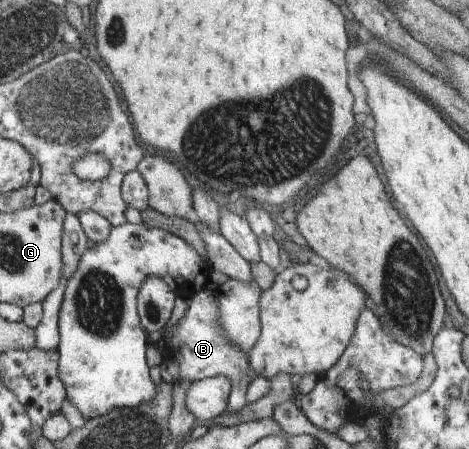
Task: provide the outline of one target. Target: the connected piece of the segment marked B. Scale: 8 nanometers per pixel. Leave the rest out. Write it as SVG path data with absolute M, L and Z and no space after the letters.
M212 285L203 291L197 292L192 298L185 315L176 324L173 343L168 348L169 352L162 359L174 359L180 367L181 378L189 381L199 381L207 374L209 376L227 375L233 384L232 397L229 402L228 412L244 410L250 403L247 392L250 382L249 356L224 333L225 328L221 323L220 301L217 297L218 290Z

